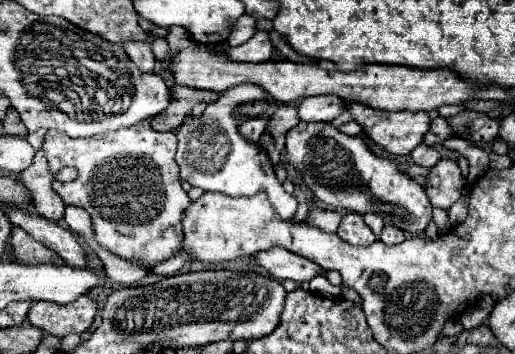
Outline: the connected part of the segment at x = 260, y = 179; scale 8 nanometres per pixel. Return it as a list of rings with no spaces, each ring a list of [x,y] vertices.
[[[239,84],[221,92],[219,98],[209,104],[201,114],[189,114],[185,122],[177,128],[179,146],[175,160],[179,164],[181,180],[189,182],[191,186],[207,192],[223,192],[229,196],[253,196],[265,190],[275,210],[279,210],[283,218],[293,218],[297,210],[297,200],[283,190],[281,182],[275,176],[269,154],[259,144],[249,142],[239,134],[235,106],[245,104],[247,100],[265,100],[265,96],[267,92],[263,92],[261,86]]]

